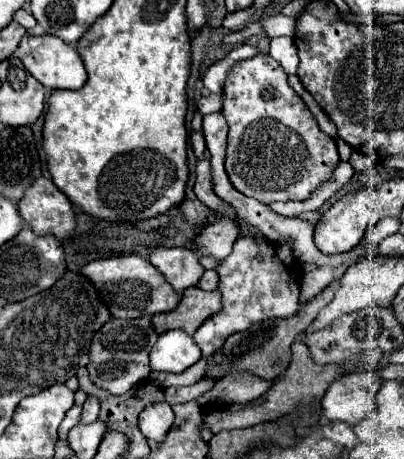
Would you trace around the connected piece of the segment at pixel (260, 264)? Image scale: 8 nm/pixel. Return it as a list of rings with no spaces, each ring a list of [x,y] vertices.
[[[240,235],[232,253],[218,261],[218,291],[222,293],[222,309],[206,319],[192,335],[202,355],[214,355],[228,335],[246,331],[250,325],[270,317],[292,317],[300,307],[300,279],[302,267],[294,257],[290,241],[272,243],[266,237]]]

